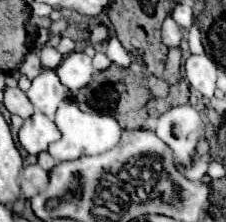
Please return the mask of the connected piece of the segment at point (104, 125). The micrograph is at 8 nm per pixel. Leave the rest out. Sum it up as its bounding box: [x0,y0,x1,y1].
[49,101,121,161]

